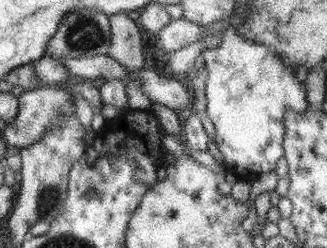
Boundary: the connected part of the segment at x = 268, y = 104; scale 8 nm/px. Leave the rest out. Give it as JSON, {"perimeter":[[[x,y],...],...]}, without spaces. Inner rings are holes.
{"perimeter":[[[232,25],[223,32],[221,44],[217,48],[204,48],[201,59],[207,67],[206,79],[206,114],[214,124],[217,148],[224,158],[224,170],[242,178],[251,172],[271,172],[277,161],[284,157],[282,145],[285,129],[284,114],[287,111],[303,112],[309,108],[306,99],[306,85],[300,83],[296,74],[285,68],[275,56],[275,50],[251,42],[236,31]]]}

